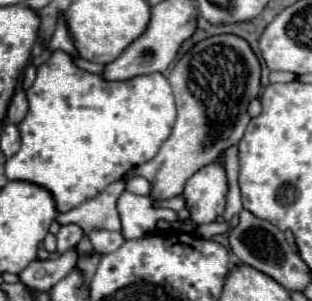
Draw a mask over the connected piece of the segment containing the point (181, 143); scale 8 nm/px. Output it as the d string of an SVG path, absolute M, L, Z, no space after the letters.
M214 35L198 41L168 77L176 95L176 125L172 135L160 147L158 155L124 177L144 177L150 181L154 201L182 195L186 181L202 167L216 163L220 155L238 145L250 121L248 103L260 95L260 63L250 43L238 35Z

